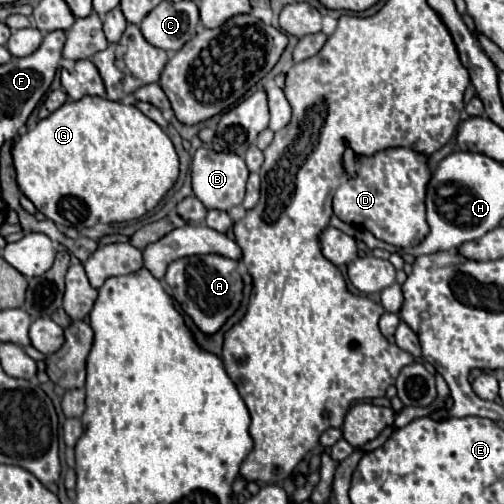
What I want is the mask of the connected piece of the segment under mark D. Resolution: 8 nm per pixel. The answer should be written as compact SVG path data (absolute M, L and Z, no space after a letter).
M389 148L383 152L377 152L375 156L359 158L361 168L357 172L357 178L349 178L347 184L343 184L339 190L335 190L333 196L333 210L335 214L355 226L363 226L371 234L375 234L379 240L399 248L415 248L425 240L429 234L429 224L425 220L425 186L429 182L429 168L427 168L427 156L417 154L411 148Z

